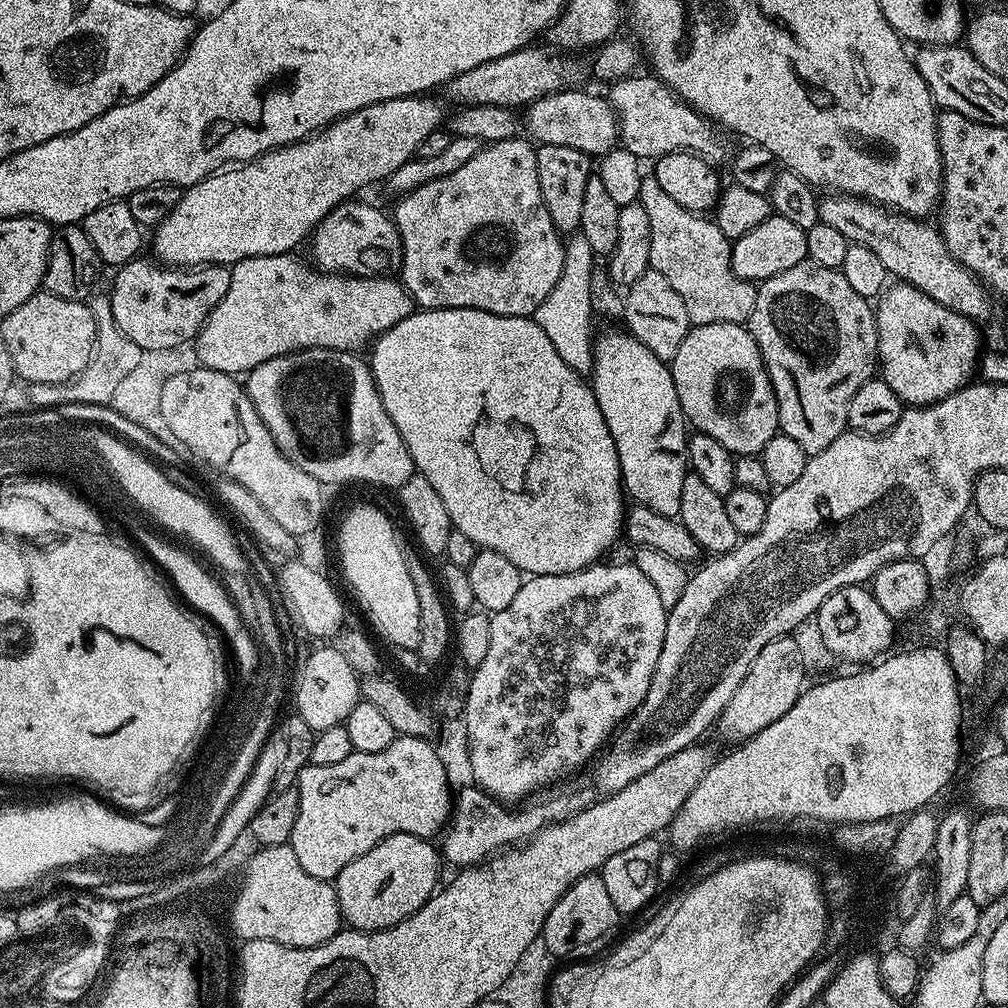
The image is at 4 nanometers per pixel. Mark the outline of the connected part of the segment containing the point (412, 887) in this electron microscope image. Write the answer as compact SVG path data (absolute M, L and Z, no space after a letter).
M390 834L354 858L334 881L343 923L357 932L380 932L420 911L441 883L442 856L432 844L431 839L414 834Z

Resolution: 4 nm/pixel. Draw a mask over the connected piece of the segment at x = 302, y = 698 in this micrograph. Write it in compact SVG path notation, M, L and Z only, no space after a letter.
M335 646L328 648L316 648L304 660L298 668L298 675L294 680L294 694L296 690L295 715L306 722L312 731L317 733L322 730L330 730L330 726L338 726L347 720L350 710L359 704L361 677L356 675L354 666L342 658L342 654Z

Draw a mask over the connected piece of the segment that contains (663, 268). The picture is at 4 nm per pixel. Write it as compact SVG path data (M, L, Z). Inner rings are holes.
M645 174L640 187L638 203L650 217L650 267L658 270L674 290L686 302L686 314L693 325L698 324L744 324L754 310L754 298L757 285L750 280L736 276L732 269L732 241L718 230L715 219L707 215L686 210L686 206L678 206L662 186L658 186L655 175Z

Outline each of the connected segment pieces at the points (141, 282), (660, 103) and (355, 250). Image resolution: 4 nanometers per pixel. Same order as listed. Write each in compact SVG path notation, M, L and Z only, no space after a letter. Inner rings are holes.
M137 258L115 269L116 277L112 280L110 297L113 306L114 321L118 330L130 338L143 350L165 350L180 346L182 342L193 342L206 322L206 318L226 298L226 289L230 286L231 267L223 264L206 264L194 268L165 266L155 259Z
M633 74L611 85L610 103L620 121L618 140L622 147L641 158L659 158L671 152L695 152L713 165L720 166L724 160L724 144L713 121L694 111L656 75L640 75Z
M353 198L338 205L317 226L310 237L312 256L315 267L337 274L343 273L355 256L380 256L384 252L384 239L399 241L400 235L396 229L395 219L391 215L383 216L372 204L359 204L359 199Z

